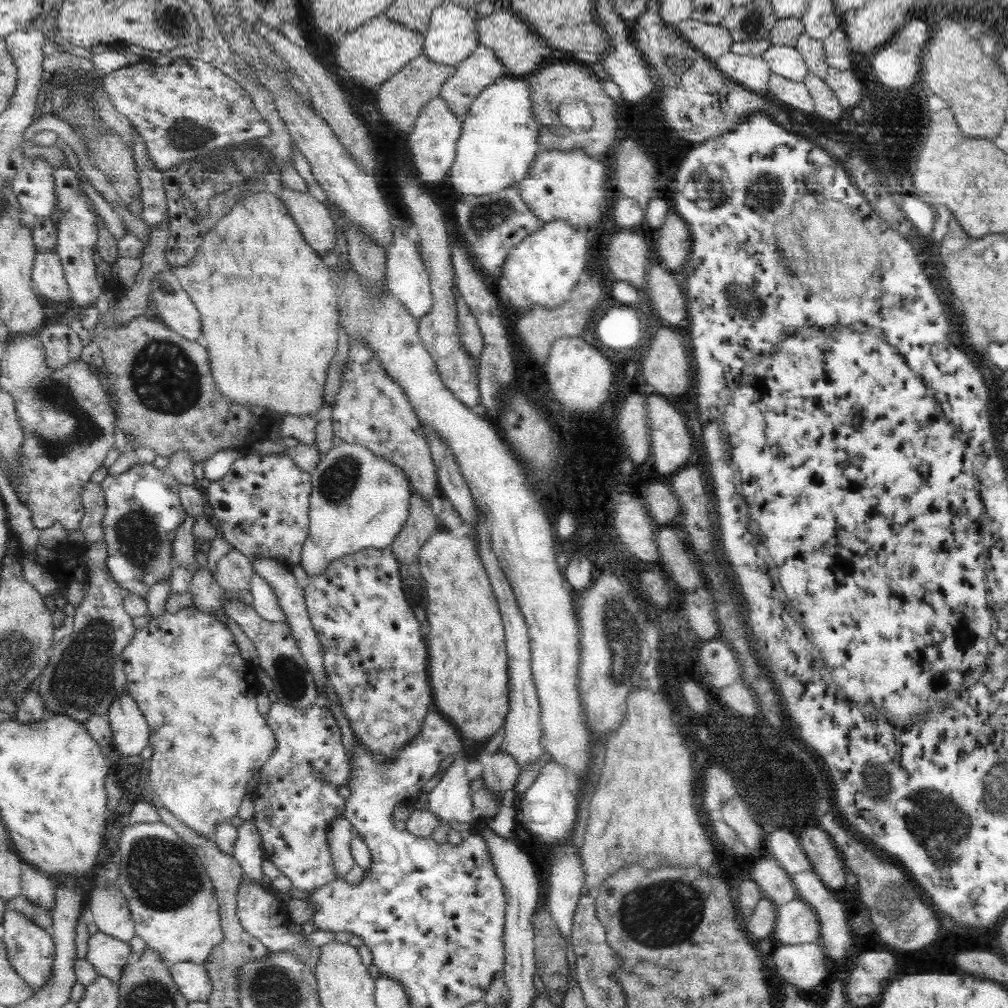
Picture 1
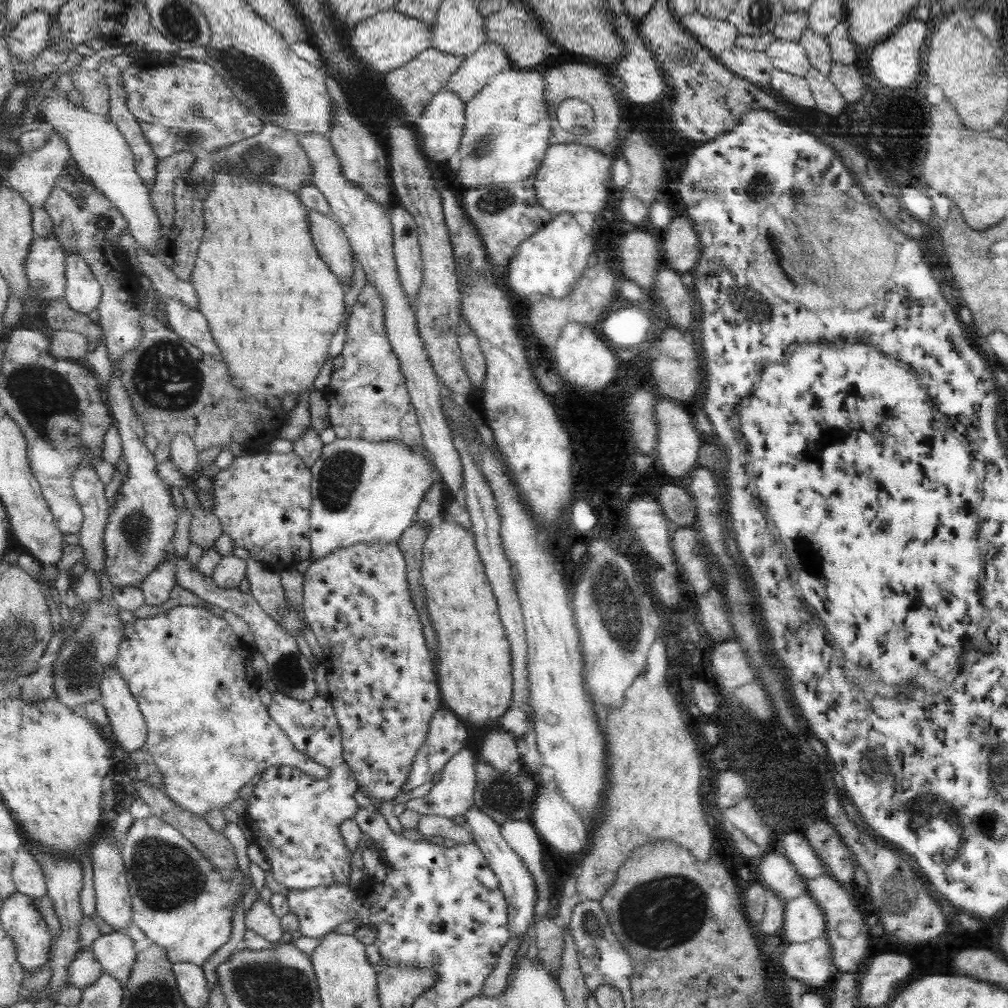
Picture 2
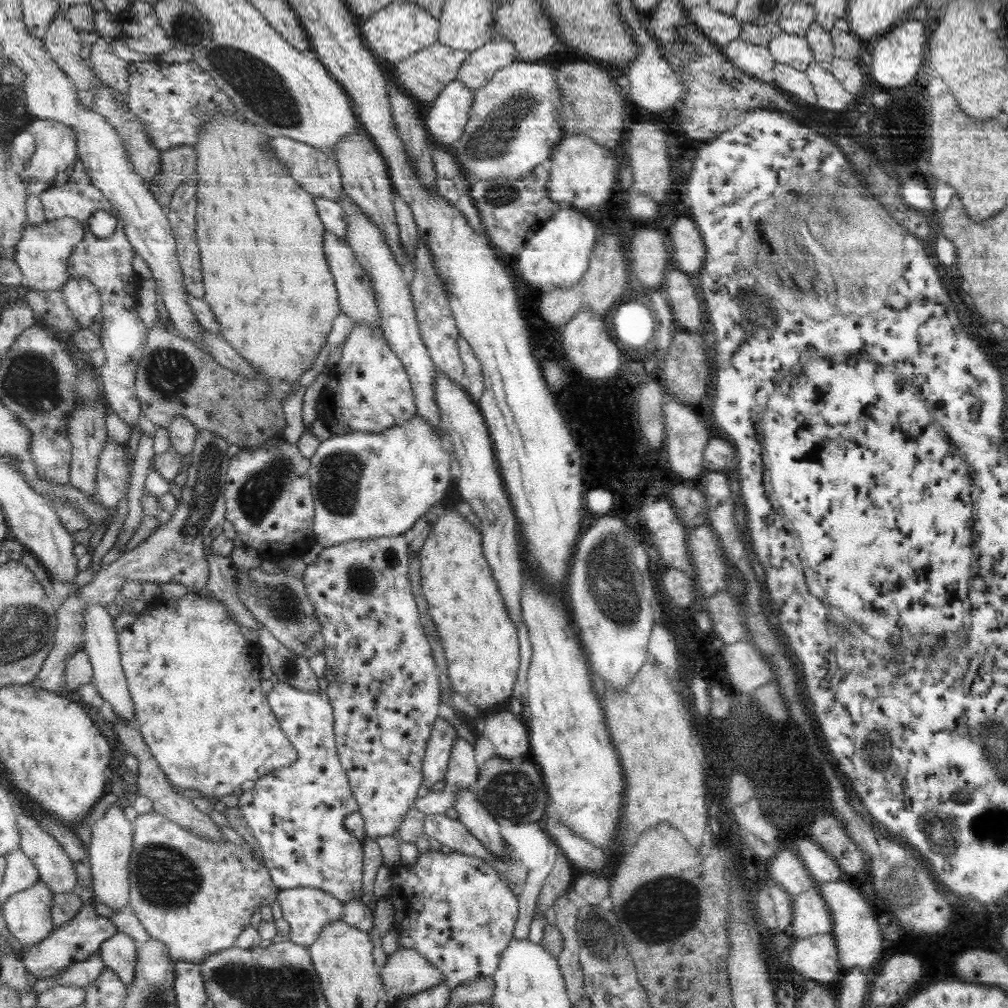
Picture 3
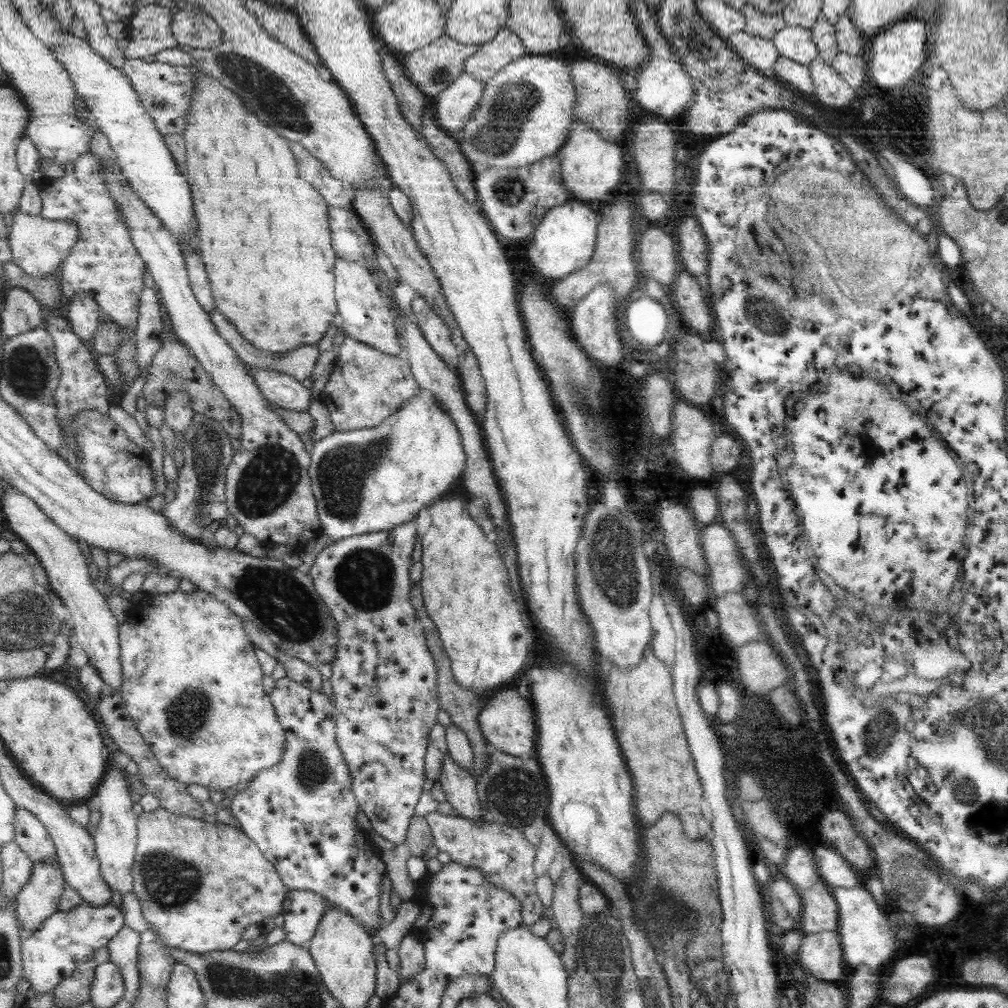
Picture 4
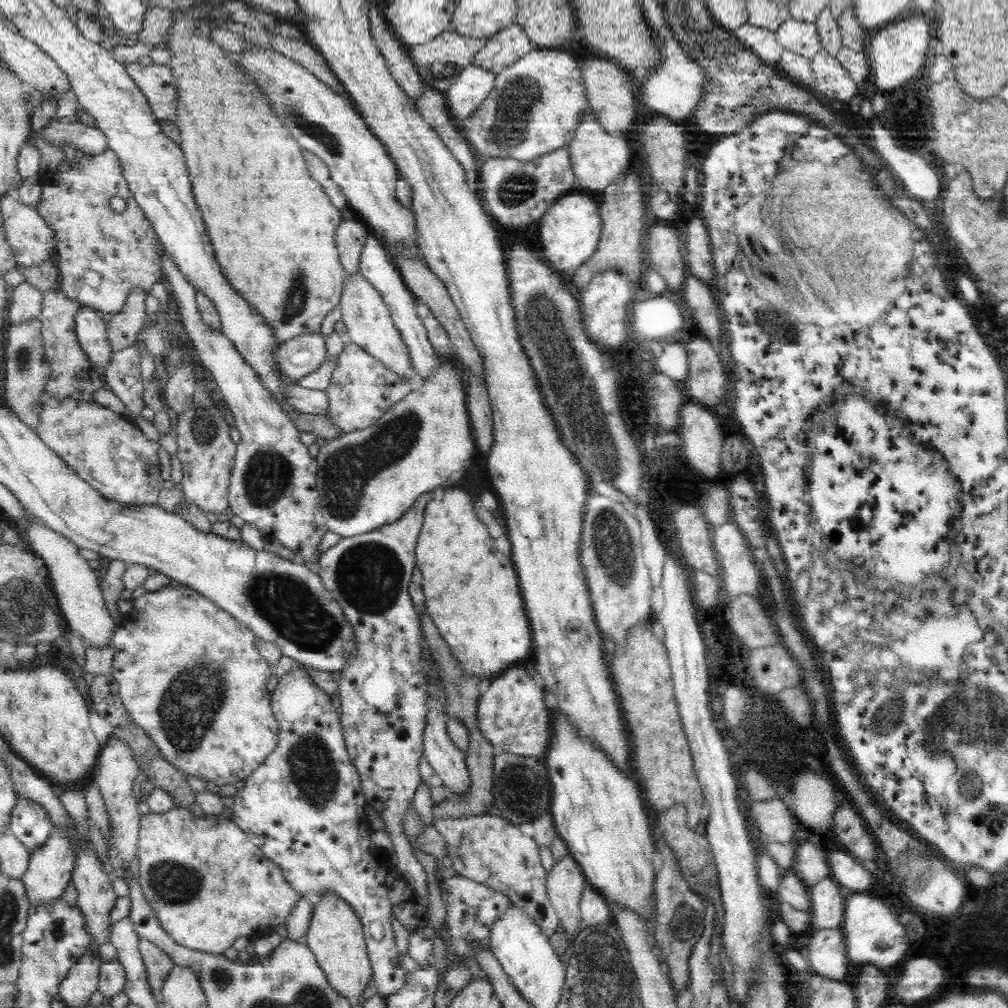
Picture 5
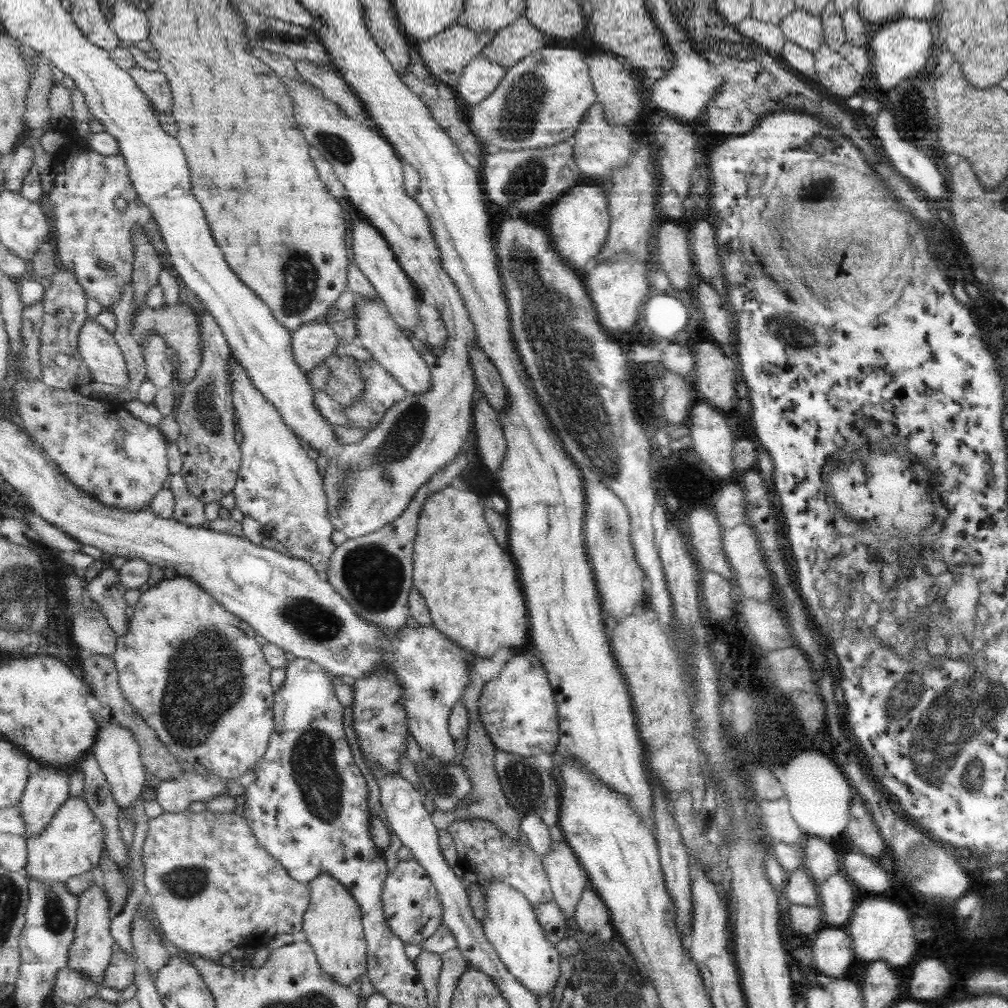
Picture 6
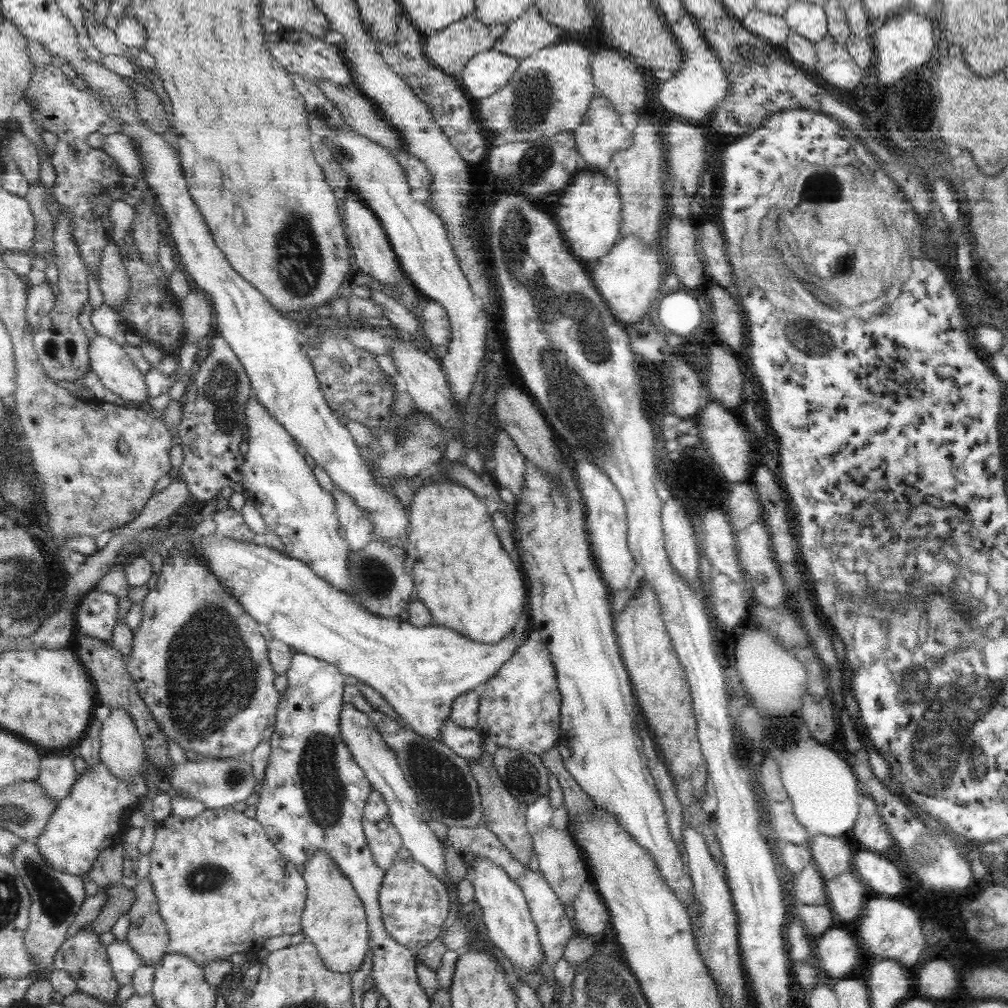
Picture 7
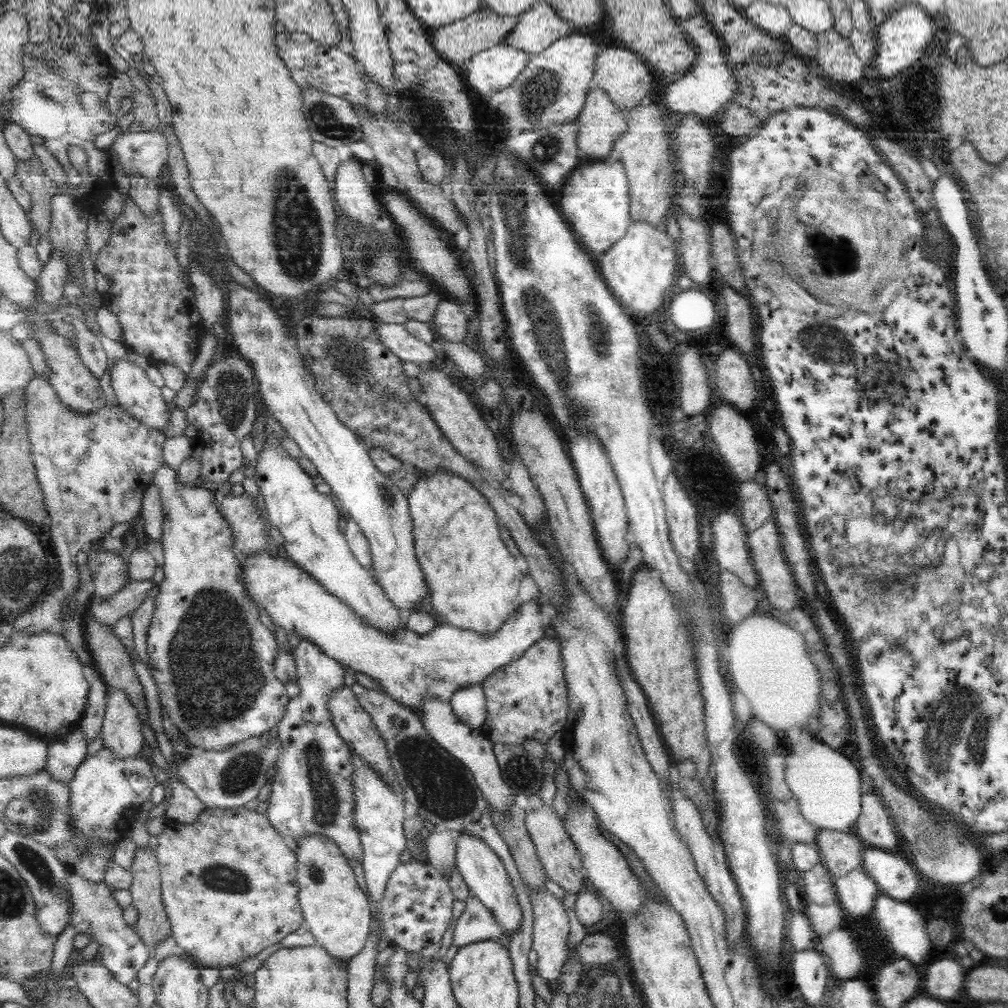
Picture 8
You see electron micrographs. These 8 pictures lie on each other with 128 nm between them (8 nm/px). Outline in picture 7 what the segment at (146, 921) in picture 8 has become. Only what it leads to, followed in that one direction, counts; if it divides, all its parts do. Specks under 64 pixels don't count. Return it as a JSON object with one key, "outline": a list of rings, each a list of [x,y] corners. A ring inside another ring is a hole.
{"outline":[[[147,876],[141,879],[135,887],[135,892],[137,897],[135,897],[135,904],[131,907],[129,914],[131,923],[127,933],[127,941],[141,955],[143,959],[142,964],[157,966],[171,947],[170,930],[167,929],[165,919],[162,917],[162,911],[159,908],[159,899],[155,895],[151,879],[147,879]]]}

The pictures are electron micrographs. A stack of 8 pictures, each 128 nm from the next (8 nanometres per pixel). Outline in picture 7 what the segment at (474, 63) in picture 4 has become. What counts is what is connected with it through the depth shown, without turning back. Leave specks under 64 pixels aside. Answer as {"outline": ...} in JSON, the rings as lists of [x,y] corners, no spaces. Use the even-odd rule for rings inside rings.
{"outline":[[[533,4],[525,14],[510,23],[493,50],[521,61],[557,44],[563,33],[561,27],[547,21],[541,9]]]}

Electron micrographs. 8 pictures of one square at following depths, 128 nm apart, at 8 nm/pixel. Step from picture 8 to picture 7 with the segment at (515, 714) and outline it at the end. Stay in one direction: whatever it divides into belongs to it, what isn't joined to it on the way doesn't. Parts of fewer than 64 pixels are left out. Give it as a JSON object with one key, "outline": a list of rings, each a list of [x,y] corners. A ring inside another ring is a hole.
{"outline":[[[536,636],[526,639],[525,644],[517,648],[514,657],[499,670],[499,673],[487,681],[480,689],[481,708],[479,708],[479,724],[482,733],[498,747],[505,747],[516,751],[527,751],[542,755],[551,753],[553,746],[562,740],[562,691],[559,690],[558,671],[554,666],[554,659],[546,643]]]}

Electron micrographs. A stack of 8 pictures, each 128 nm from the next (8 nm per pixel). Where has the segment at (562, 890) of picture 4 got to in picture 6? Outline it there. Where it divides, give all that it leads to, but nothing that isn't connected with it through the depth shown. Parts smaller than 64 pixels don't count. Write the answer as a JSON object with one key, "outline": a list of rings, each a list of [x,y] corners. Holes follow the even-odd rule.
{"outline":[[[567,840],[553,841],[549,846],[549,851],[541,857],[541,860],[546,867],[547,874],[550,878],[552,890],[555,895],[555,902],[559,903],[563,912],[567,918],[576,916],[577,905],[583,896],[585,890],[591,887],[590,878],[579,861],[575,851],[571,848],[571,845],[567,843]]]}

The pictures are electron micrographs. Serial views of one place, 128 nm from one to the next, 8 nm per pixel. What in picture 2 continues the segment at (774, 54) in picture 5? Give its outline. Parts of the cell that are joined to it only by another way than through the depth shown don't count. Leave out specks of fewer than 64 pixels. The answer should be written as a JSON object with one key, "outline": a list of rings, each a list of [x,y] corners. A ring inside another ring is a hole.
{"outline":[[[733,46],[723,50],[717,59],[727,70],[747,78],[757,86],[768,87],[770,75],[774,67],[764,51],[748,51]]]}

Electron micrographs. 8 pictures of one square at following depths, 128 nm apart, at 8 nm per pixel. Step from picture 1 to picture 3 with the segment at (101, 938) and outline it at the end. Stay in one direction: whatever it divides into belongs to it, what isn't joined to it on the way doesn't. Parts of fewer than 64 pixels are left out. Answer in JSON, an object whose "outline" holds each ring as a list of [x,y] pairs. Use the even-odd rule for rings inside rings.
{"outline":[[[117,933],[101,946],[105,966],[113,969],[128,986],[135,981],[138,948],[135,939],[128,934]]]}

